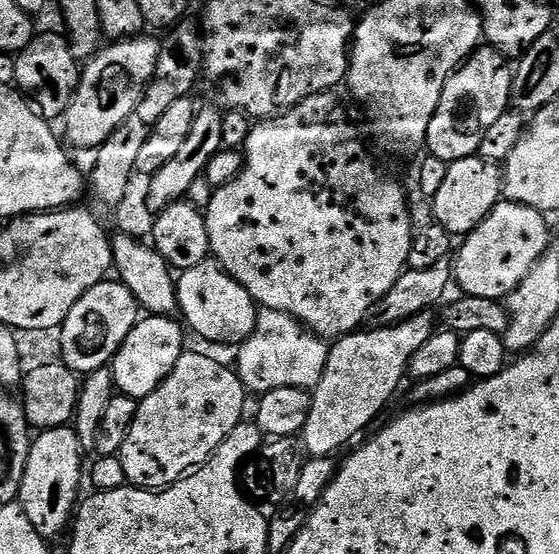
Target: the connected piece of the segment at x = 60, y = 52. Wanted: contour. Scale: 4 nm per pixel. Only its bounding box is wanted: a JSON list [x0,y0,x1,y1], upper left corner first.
[16,33,81,119]

